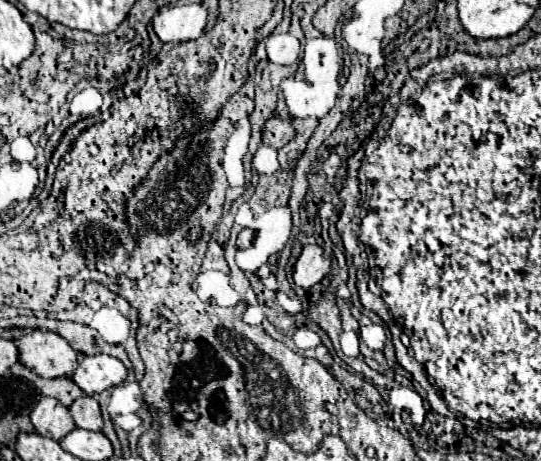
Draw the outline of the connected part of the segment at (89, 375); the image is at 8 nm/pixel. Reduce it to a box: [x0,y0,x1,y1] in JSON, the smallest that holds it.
[71,355,127,395]

